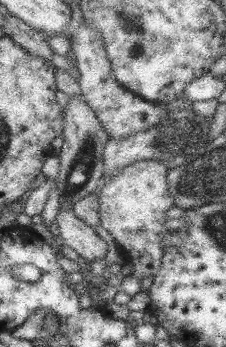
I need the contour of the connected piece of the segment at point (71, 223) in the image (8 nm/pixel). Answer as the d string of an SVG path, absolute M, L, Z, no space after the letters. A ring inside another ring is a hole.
M59 203L58 210L55 220L59 231L58 236L62 239L63 245L74 249L81 258L82 264L91 264L97 259L103 259L107 244L97 236L92 227L73 215L73 206Z

